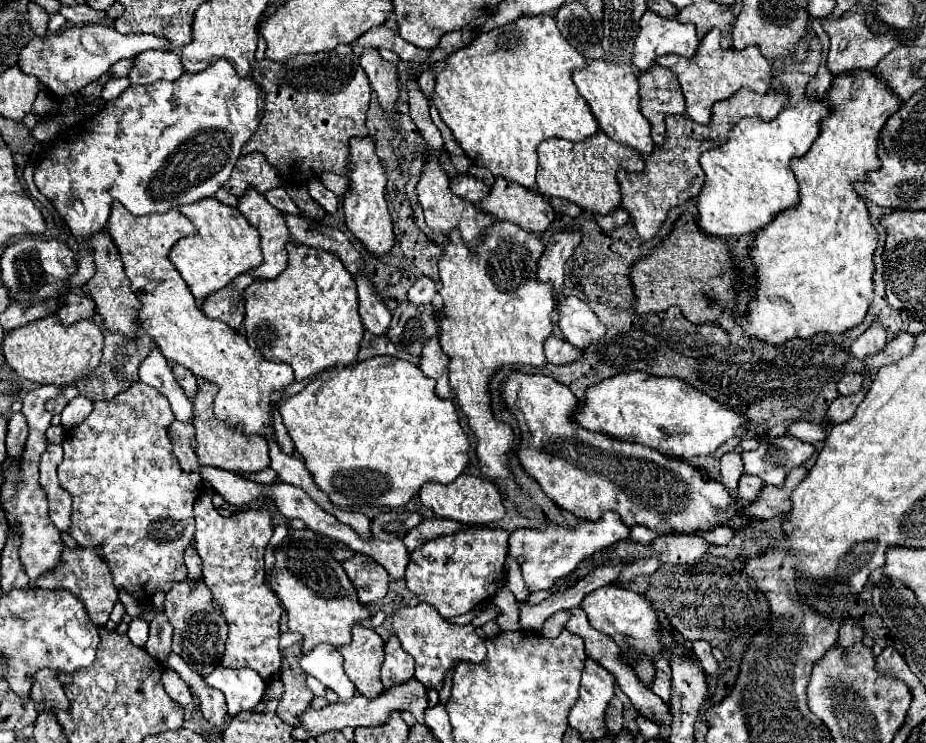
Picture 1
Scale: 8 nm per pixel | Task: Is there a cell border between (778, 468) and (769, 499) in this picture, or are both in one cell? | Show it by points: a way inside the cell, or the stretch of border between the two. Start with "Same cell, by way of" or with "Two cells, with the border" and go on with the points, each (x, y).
Two cells, with the border (765, 484), (781, 487), (782, 485), (784, 485), (788, 473), (794, 467), (803, 466)

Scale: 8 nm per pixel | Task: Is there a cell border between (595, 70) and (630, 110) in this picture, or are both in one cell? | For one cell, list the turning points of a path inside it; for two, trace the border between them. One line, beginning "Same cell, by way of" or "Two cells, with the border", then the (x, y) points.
Same cell, by way of (615, 90)

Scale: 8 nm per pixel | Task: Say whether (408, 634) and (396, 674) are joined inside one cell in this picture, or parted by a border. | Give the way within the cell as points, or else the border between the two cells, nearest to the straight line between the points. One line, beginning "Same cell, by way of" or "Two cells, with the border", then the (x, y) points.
Two cells, with the border (394, 635), (400, 640), (402, 649), (404, 649), (404, 651), (408, 653), (408, 655), (411, 655), (414, 658), (414, 678)

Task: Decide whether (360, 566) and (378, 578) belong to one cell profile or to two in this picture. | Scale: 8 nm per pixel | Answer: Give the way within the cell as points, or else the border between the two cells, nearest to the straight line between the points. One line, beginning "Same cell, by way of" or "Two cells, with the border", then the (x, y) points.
Same cell, by way of (373, 572)

